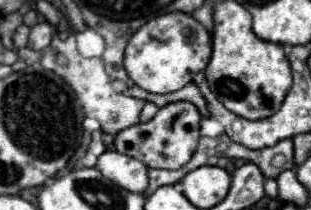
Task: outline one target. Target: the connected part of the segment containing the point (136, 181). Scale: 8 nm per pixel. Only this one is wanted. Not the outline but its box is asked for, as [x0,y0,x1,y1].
[96,150,148,192]

